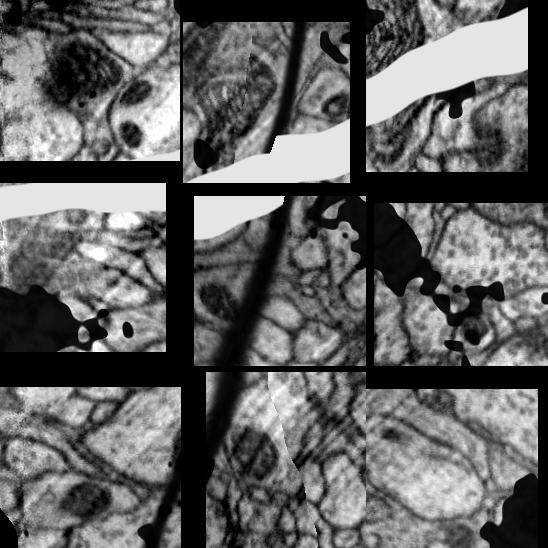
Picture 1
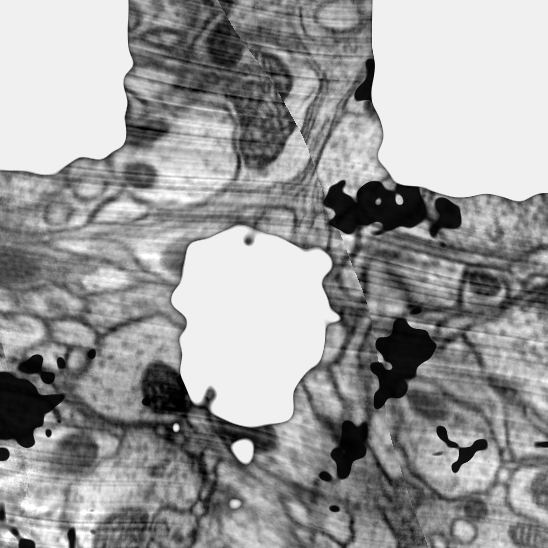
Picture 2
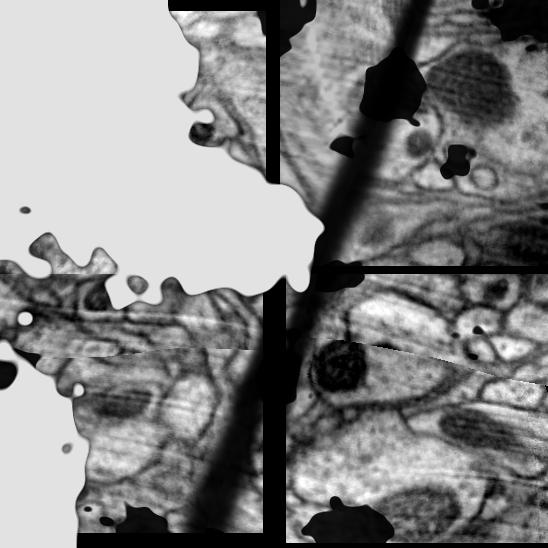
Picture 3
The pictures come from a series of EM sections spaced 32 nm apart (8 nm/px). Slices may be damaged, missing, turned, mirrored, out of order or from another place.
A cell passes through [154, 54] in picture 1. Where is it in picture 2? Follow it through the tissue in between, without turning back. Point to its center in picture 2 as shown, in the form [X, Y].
[148, 83]

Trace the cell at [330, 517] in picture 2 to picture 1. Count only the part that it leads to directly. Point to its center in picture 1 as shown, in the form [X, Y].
[311, 484]

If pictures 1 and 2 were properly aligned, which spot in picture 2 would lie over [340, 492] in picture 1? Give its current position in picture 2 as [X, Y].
[366, 535]

